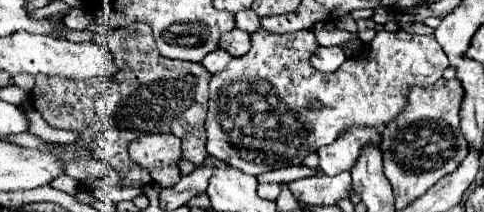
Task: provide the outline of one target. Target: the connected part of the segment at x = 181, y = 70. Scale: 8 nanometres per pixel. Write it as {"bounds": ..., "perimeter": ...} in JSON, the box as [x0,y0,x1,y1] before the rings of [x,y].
{"bounds":[32,22,212,186],"perimeter":[[[136,22],[126,28],[106,32],[106,46],[112,52],[112,58],[118,66],[118,74],[112,80],[90,80],[88,84],[74,84],[70,80],[56,80],[56,76],[36,76],[36,86],[32,90],[32,104],[42,114],[42,118],[54,128],[66,128],[82,134],[82,144],[88,144],[94,150],[94,158],[104,162],[106,166],[114,168],[126,186],[146,186],[146,170],[134,166],[128,156],[128,144],[140,134],[156,134],[156,132],[170,132],[182,140],[184,158],[200,166],[210,154],[206,150],[206,128],[204,120],[208,114],[208,82],[212,74],[198,62],[184,62],[164,58],[154,42],[152,28],[148,24]]]}

